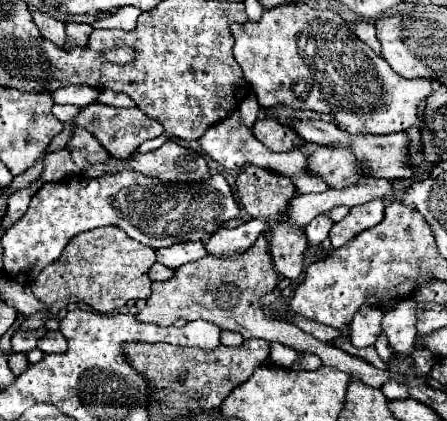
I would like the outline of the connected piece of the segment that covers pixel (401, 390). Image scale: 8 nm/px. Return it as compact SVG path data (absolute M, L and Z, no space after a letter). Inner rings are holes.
M388 380L388 382L382 386L382 392L384 392L384 396L386 396L390 402L410 398L408 388L406 388L402 382L396 382L396 380Z

